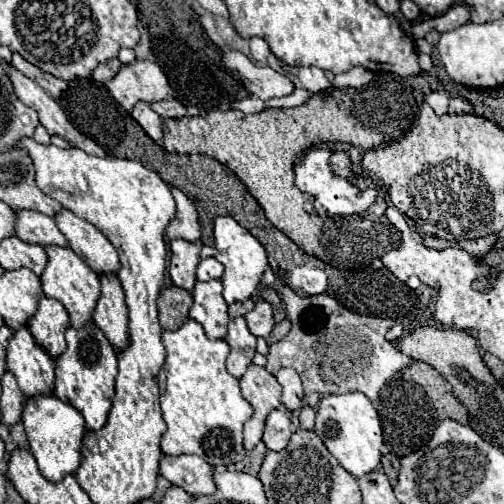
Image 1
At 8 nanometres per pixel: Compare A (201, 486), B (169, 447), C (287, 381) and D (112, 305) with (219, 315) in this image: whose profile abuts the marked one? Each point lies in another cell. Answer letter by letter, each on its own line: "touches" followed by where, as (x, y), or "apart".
A: apart
B: touches (204, 330)
C: apart
D: apart

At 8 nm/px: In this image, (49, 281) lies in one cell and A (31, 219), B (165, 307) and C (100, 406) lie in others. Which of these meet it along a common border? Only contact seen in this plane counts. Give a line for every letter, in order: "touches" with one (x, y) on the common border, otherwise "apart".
A: touches (56, 245)
B: apart
C: touches (80, 328)

